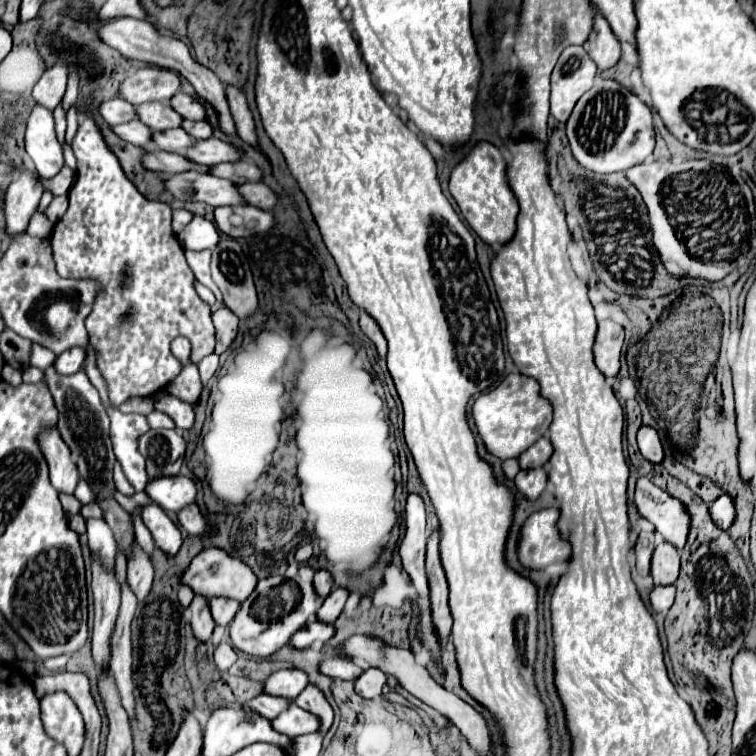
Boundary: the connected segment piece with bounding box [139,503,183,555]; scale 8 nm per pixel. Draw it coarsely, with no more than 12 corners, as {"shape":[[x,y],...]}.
{"shape":[[155,503],[141,507],[145,527],[167,555],[181,547],[179,527]]}

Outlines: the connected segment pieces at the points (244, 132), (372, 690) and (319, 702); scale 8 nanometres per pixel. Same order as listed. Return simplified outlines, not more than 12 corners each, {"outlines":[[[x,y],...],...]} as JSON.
{"outlines":[[[227,87],[241,139],[261,151],[255,119],[245,95]],[[371,667],[355,679],[365,699],[381,695],[387,675]],[[309,685],[295,705],[321,719],[317,733],[327,733],[333,709],[323,693]]]}

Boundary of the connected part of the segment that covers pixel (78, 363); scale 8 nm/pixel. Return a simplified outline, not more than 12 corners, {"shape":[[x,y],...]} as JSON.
{"shape":[[79,347],[55,359],[57,373],[73,375],[83,367],[85,353]]}

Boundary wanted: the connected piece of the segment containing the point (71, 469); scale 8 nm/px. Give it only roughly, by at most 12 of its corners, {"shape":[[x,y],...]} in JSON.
{"shape":[[45,427],[37,435],[45,453],[53,487],[73,493],[77,465],[59,429]]}

